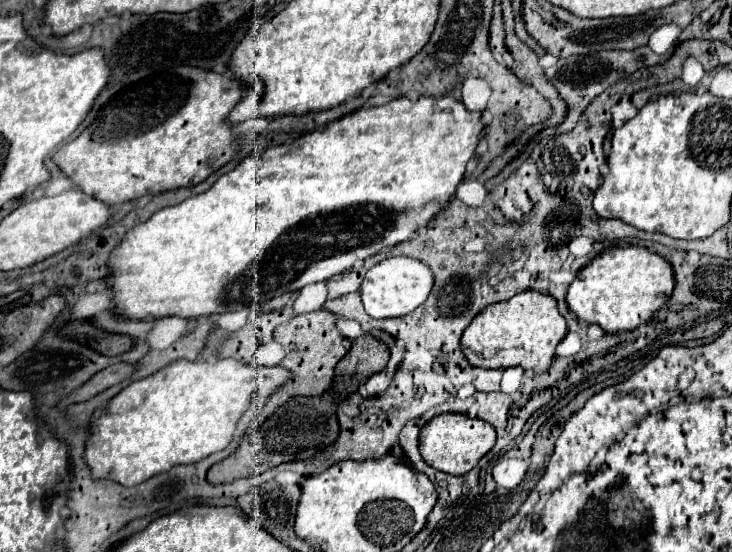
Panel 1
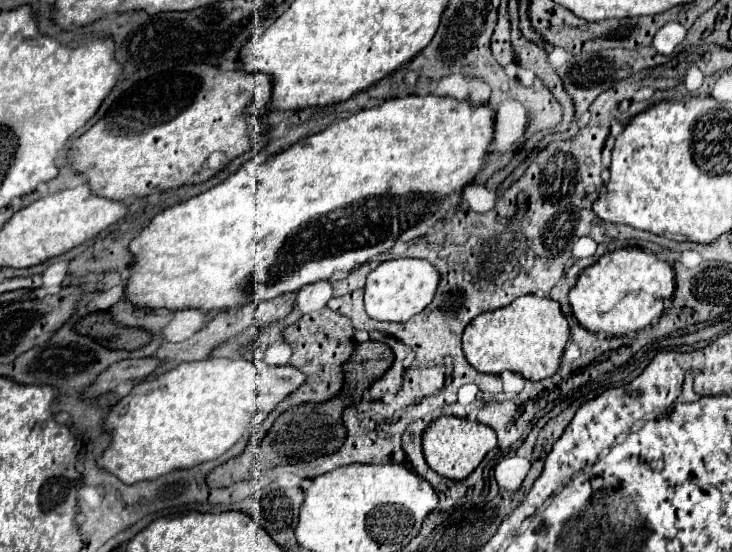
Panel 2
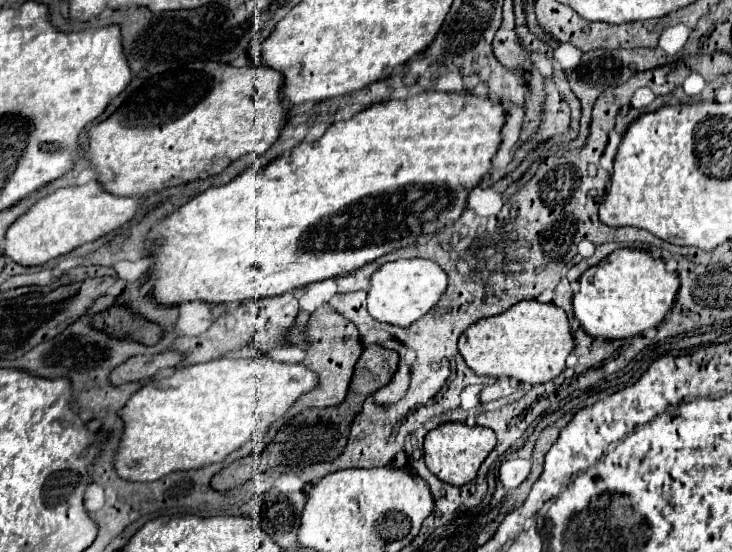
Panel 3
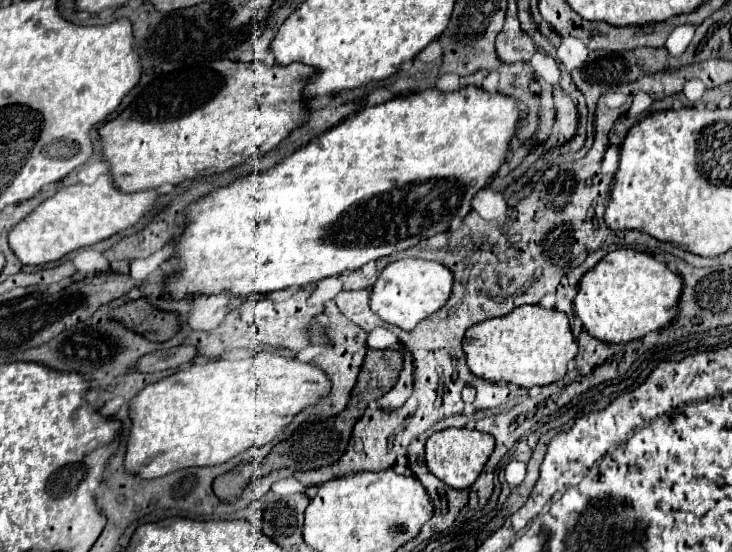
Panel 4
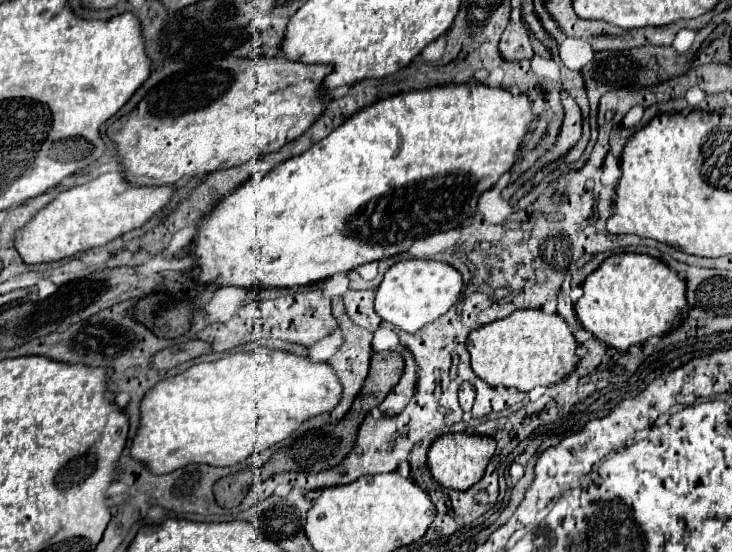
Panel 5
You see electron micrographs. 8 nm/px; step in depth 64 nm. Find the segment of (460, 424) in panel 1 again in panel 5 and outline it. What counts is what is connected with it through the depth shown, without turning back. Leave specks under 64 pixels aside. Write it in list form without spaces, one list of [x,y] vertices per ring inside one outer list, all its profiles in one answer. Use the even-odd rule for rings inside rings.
[[[448,432],[438,436],[428,450],[428,468],[432,472],[432,476],[448,488],[454,490],[468,490],[470,486],[474,486],[482,476],[484,470],[490,462],[490,458],[494,456],[496,450],[496,442],[490,436],[478,436],[478,434],[466,434],[466,432]]]

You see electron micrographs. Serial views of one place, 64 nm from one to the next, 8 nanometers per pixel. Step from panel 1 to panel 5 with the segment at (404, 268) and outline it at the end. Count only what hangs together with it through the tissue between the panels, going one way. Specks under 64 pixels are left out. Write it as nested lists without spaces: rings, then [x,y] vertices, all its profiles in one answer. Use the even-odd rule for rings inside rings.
[[[412,258],[400,260],[390,266],[376,288],[374,310],[380,318],[394,324],[404,332],[416,332],[424,324],[434,322],[438,316],[446,314],[448,308],[458,300],[462,290],[462,276],[456,268],[446,262],[426,260],[426,258]]]

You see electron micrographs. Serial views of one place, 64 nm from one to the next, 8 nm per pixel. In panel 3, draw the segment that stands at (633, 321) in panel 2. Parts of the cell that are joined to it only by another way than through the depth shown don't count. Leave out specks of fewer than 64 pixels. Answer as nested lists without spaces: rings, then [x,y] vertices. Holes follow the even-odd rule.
[[[620,248],[580,276],[578,290],[572,296],[574,316],[594,338],[620,340],[638,336],[664,320],[674,304],[678,286],[676,272],[668,272],[664,260],[642,250]]]

